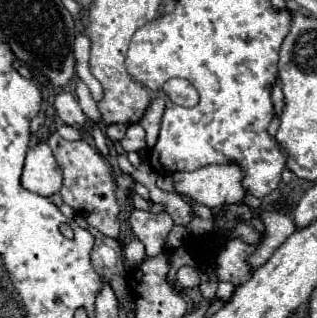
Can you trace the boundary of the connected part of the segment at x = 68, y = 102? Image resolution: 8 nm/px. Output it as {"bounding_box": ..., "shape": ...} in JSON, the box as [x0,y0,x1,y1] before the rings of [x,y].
{"bounding_box":[54,91,86,127],"shape":[[[62,91],[56,95],[54,99],[54,107],[56,107],[56,113],[58,117],[66,123],[66,125],[72,125],[72,127],[82,127],[84,121],[86,121],[86,115],[82,113],[76,97],[68,91]]]}

